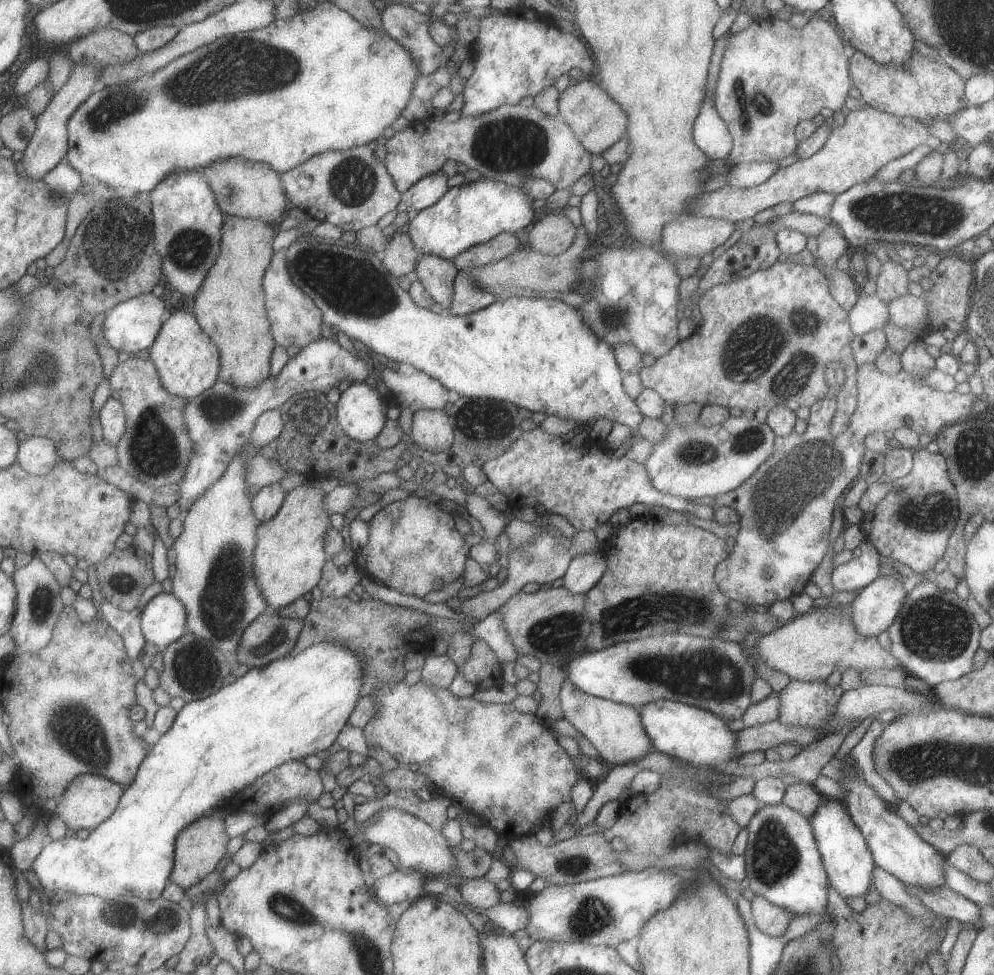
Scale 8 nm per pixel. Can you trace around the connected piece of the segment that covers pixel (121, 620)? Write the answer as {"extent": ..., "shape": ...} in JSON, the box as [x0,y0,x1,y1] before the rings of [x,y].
{"extent":[99,594,148,660],"shape":[[[102,594],[99,611],[101,617],[121,634],[125,642],[125,651],[132,660],[140,658],[148,640],[143,632],[142,612],[143,608],[137,607],[132,611],[126,611],[113,604]]]}

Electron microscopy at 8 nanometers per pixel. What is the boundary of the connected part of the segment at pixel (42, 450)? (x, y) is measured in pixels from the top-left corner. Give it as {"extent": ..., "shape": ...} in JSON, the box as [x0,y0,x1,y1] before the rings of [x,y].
{"extent":[18,437,61,475],"shape":[[[28,437],[20,444],[18,461],[31,474],[48,475],[61,460],[60,450],[52,438]]]}

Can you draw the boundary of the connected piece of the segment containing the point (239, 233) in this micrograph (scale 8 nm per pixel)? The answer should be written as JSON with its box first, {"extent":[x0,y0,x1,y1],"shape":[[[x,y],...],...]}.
{"extent":[193,215,273,386],"shape":[[[227,215],[224,219],[224,226],[221,227],[221,252],[217,257],[216,263],[211,267],[208,275],[205,277],[205,284],[202,284],[200,291],[196,294],[193,302],[193,312],[196,314],[197,320],[201,323],[201,326],[205,329],[205,332],[209,333],[209,336],[217,343],[221,353],[221,372],[220,380],[227,381],[234,385],[251,385],[253,386],[257,381],[264,379],[269,375],[269,354],[273,350],[273,340],[271,340],[271,333],[269,332],[269,323],[267,322],[268,316],[265,316],[264,305],[264,290],[261,290],[261,276],[264,276],[264,270],[269,266],[269,258],[272,258],[273,248],[271,248],[271,242],[273,242],[273,228],[269,226],[269,223],[259,219],[248,219],[245,217],[238,217],[233,215]]]}

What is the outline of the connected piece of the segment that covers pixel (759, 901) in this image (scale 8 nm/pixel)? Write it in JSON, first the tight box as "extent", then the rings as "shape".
{"extent":[750,895,792,937],"shape":[[[754,895],[750,900],[750,911],[755,926],[770,937],[780,937],[792,916],[784,908],[779,908],[765,900],[762,896]]]}

